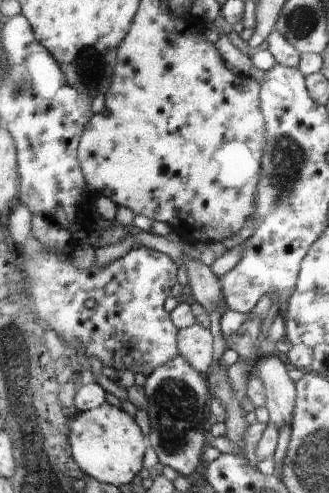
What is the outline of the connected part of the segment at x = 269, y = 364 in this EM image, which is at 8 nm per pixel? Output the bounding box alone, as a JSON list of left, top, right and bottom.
[253,353,296,430]

